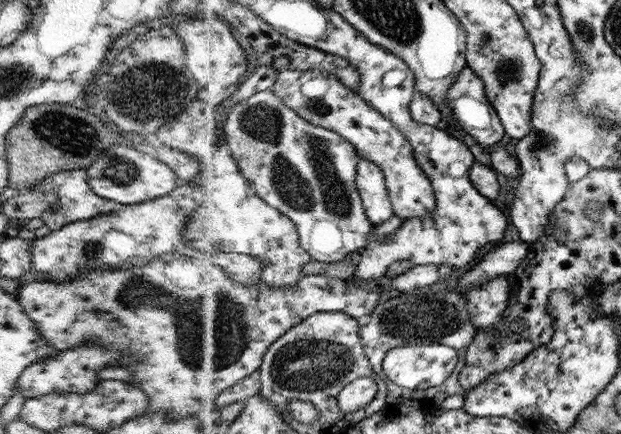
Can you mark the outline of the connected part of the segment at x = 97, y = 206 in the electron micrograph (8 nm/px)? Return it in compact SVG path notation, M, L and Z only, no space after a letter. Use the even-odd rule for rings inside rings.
M86 169L59 172L40 181L38 189L58 196L58 210L46 211L40 218L50 230L78 220L88 220L112 213L104 198L96 196L88 185Z

